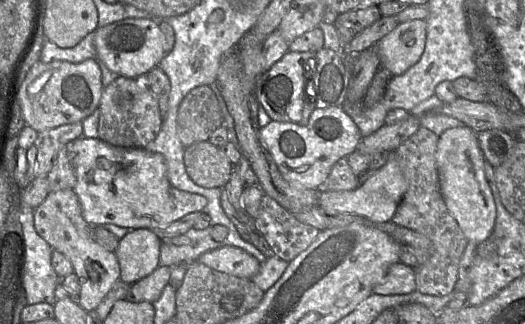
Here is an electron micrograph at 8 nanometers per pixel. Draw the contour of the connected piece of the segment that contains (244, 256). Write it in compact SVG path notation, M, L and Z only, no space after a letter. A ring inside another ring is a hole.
M229 245L205 252L198 260L214 270L247 279L256 275L261 265L245 250Z

